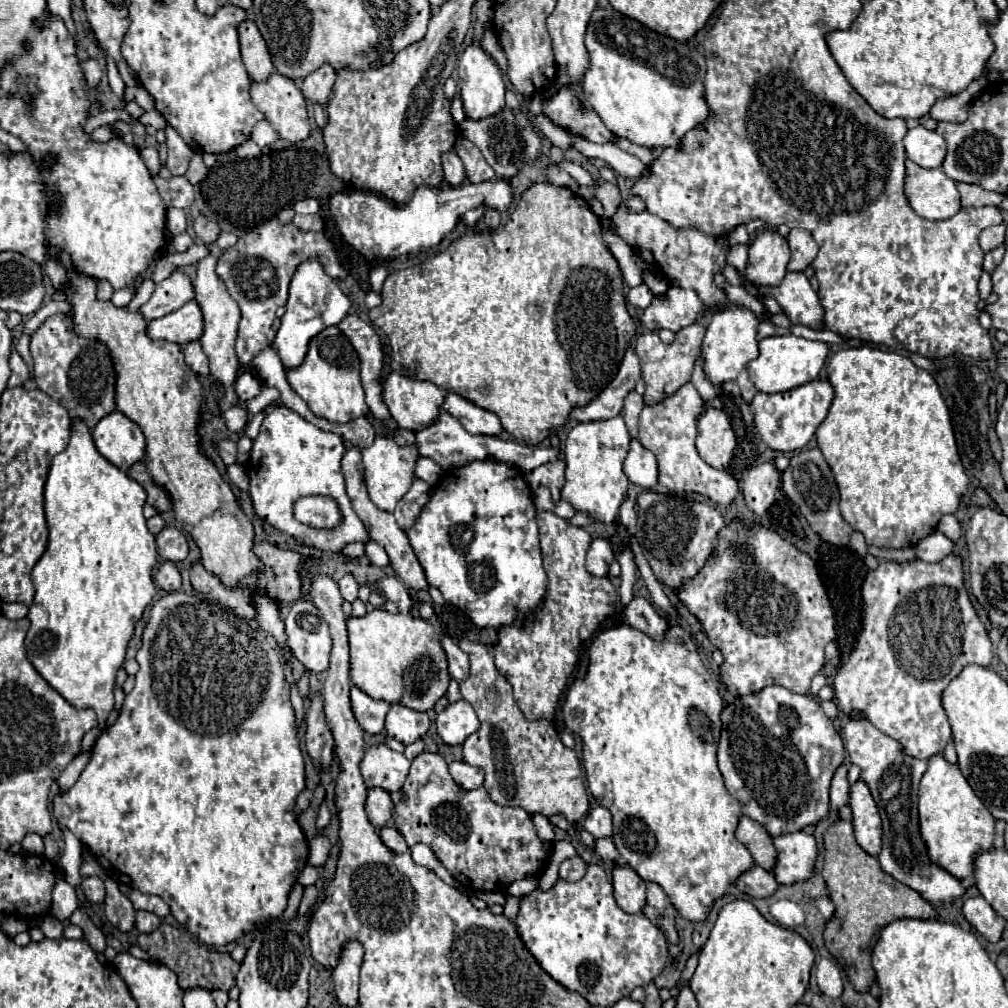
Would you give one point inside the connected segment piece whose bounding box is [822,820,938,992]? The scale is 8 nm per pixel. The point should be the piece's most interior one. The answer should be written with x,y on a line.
866,899

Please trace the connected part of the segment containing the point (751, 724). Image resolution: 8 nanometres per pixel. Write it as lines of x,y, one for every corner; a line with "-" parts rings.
766,686
760,692
738,696
722,714
722,736
718,742
718,768
728,792
742,804
742,814
760,822
774,838
816,826
830,812
830,780
844,762
844,742
834,722
822,712
816,698
794,694
782,686

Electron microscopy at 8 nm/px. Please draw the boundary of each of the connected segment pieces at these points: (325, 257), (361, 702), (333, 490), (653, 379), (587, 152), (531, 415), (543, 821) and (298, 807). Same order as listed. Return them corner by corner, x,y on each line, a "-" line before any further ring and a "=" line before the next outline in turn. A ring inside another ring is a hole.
276,216
240,236
238,242
224,250
224,254
218,258
216,274
242,310
236,338
236,356
242,368
248,368
252,358
272,344
272,322
276,318
276,310
286,304
290,280
304,260
318,260
324,272
334,280
344,280
348,276
348,268
340,258
340,250
324,232
302,232
292,222
282,224
=
352,686
350,690
350,700
352,700
352,712
362,730
368,734
380,734
384,730
384,718
386,712
390,710
390,704
388,702
380,704
378,700
370,698
356,686
=
268,404
264,410
260,434
252,442
250,466
246,468
250,478
250,496
254,500
256,514
280,530
282,534
304,542
322,552
338,554
350,542
366,542
366,528
356,516
350,498
346,496
340,460
346,452
344,440
336,432
324,432
312,422
306,422
300,414
284,406
-
302,496
328,496
338,504
340,522
334,528
312,528
294,518
294,504
=
690,324
682,330
678,330
674,342
670,342
670,344
664,344
660,340
658,332
642,334
636,340
636,352
642,360
642,378
646,382
646,394
644,394
646,404
654,404
662,396
670,396
682,384
690,382
690,376
692,376
692,370
694,370
694,364
698,358
698,350
702,346
702,332
706,332
706,328
702,324
=
570,134
572,138
574,138
574,150
578,150
578,152
582,152
586,158
600,158
600,160
604,160
606,164
610,164
612,166
612,170
616,172
616,174
620,174
620,176
624,176
624,178
630,178
630,180
638,180
640,176
646,176
646,174
650,174
650,166
648,164
644,164
644,162
640,162
636,156
632,156
632,154
626,154
624,150
620,150
618,146
614,146
614,144
608,144
608,146
602,146
602,144
594,144
594,142
588,142
588,140
582,140
580,136
574,136
574,134
=
552,184
530,186
524,192
522,200
518,202
516,210
512,210
512,214
508,216
504,228
494,230
494,232
468,232
466,236
452,242
444,252
434,256
432,260
428,260
420,266
414,266
414,268
392,272
386,278
384,288
382,288
382,304
378,308
372,308
368,312
368,318
380,330
384,330
384,334
390,340
394,358
398,356
402,365
414,372
418,380
428,380
446,392
460,394
468,402
494,412
502,420
504,430
510,432
512,436
516,436
518,442
528,444
528,446
538,446
540,442
548,440
554,430
556,432
562,430
570,418
572,408
586,406
614,380
614,376
620,368
622,356
628,348
628,340
636,334
636,322
626,310
622,272
620,272
616,258
612,256
606,242
602,240
600,218
592,212
592,208
588,206
588,202
582,196
574,194
570,188
552,186
=
532,814
530,818
532,818
534,826
536,826
538,836
540,836
544,842
554,844
554,830
552,830
552,824
548,822
548,818
546,818
546,816
542,816
542,814
=
305,788
297,797
296,804
294,806
294,812
299,816
308,806
313,797
313,792

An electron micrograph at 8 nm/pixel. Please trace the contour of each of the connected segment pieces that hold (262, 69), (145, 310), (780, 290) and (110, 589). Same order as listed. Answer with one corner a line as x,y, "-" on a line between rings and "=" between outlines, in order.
244,20
238,24
238,38
242,46
242,62
252,80
266,80
270,72
274,72
274,64
270,60
270,52
252,20
=
176,270
170,278
156,284
152,298
142,304
138,312
144,316
144,320
154,320
182,308
188,300
194,300
192,282
182,270
=
788,272
780,286
756,286
756,290
774,296
792,324
804,324
812,330
824,328
824,308
804,272
=
74,422
72,424
72,436
70,436
70,444
64,452
56,454
50,466
50,474
46,480
46,490
44,490
44,510
46,510
46,520
48,520
48,546
46,552
42,554
42,558
36,562
36,566
32,568
32,580
34,580
34,588
36,588
36,596
34,596
34,604
28,610
28,620
30,620
30,628
26,634
26,656
32,662
32,666
36,668
36,672
66,700
70,702
74,708
92,708
98,716
100,728
104,728
106,718
110,714
110,710
114,708
114,686
116,686
116,672
122,668
124,656
126,656
126,648
128,642
134,636
134,628
138,624
138,620
142,618
146,606
152,602
152,598
156,596
156,586
152,582
152,566
156,564
158,552
156,552
156,542
154,536
148,532
146,528
146,518
142,514
142,506
146,502
146,492
144,488
132,480
126,472
118,470
114,464
110,464
94,446
94,440
90,436
90,430
84,422

